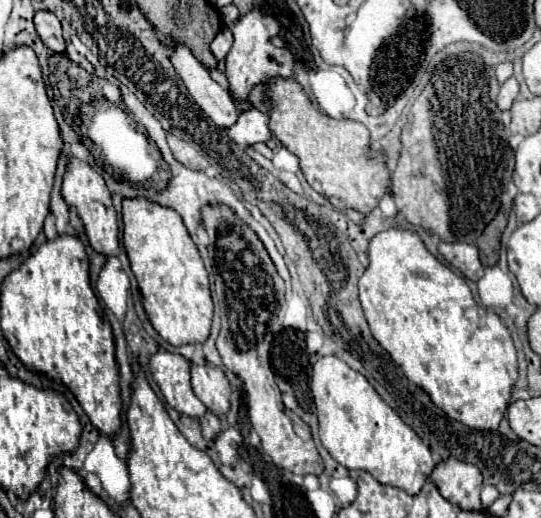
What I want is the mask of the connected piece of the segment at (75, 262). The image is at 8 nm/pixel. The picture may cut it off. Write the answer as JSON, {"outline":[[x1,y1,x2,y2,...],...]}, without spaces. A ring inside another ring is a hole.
{"outline":[[61,236,43,242,19,268,9,272,1,284,1,328,11,344,11,350,19,360,37,372,47,374,53,380,61,380,79,400,93,426,113,436,121,426,121,396,119,396,119,368,115,362,115,342,107,316,103,314,99,300,89,280,89,258,83,242,77,236]]}

